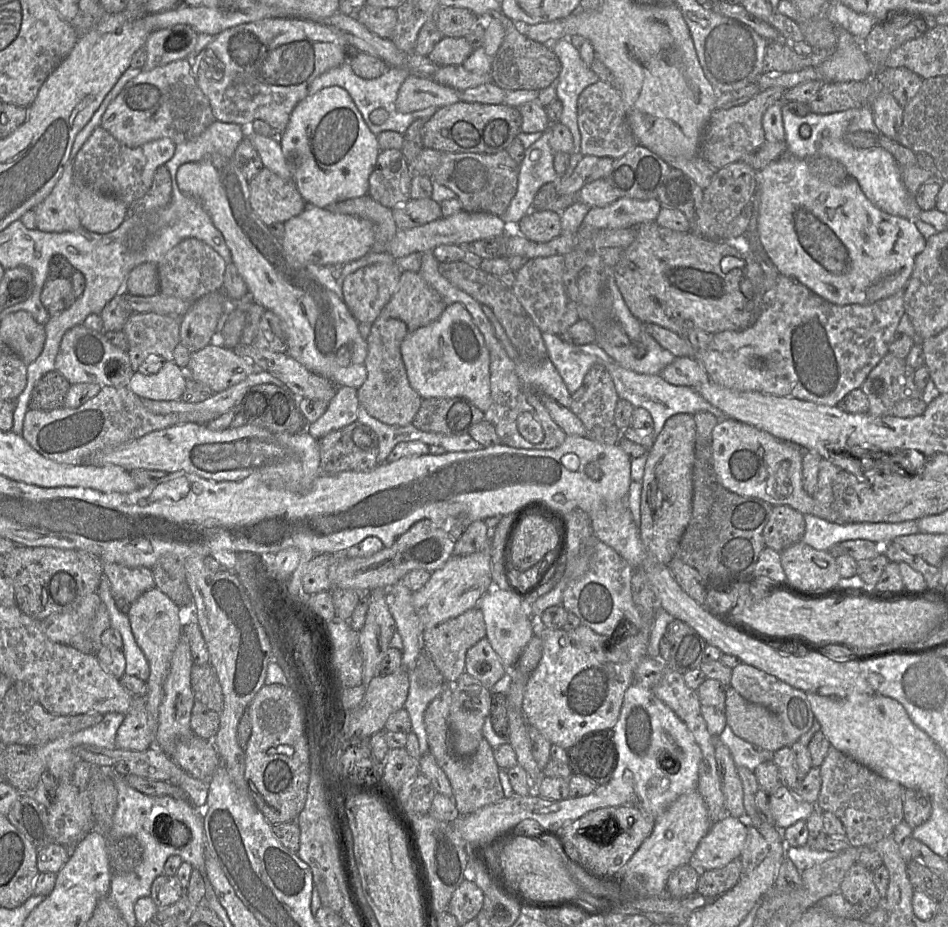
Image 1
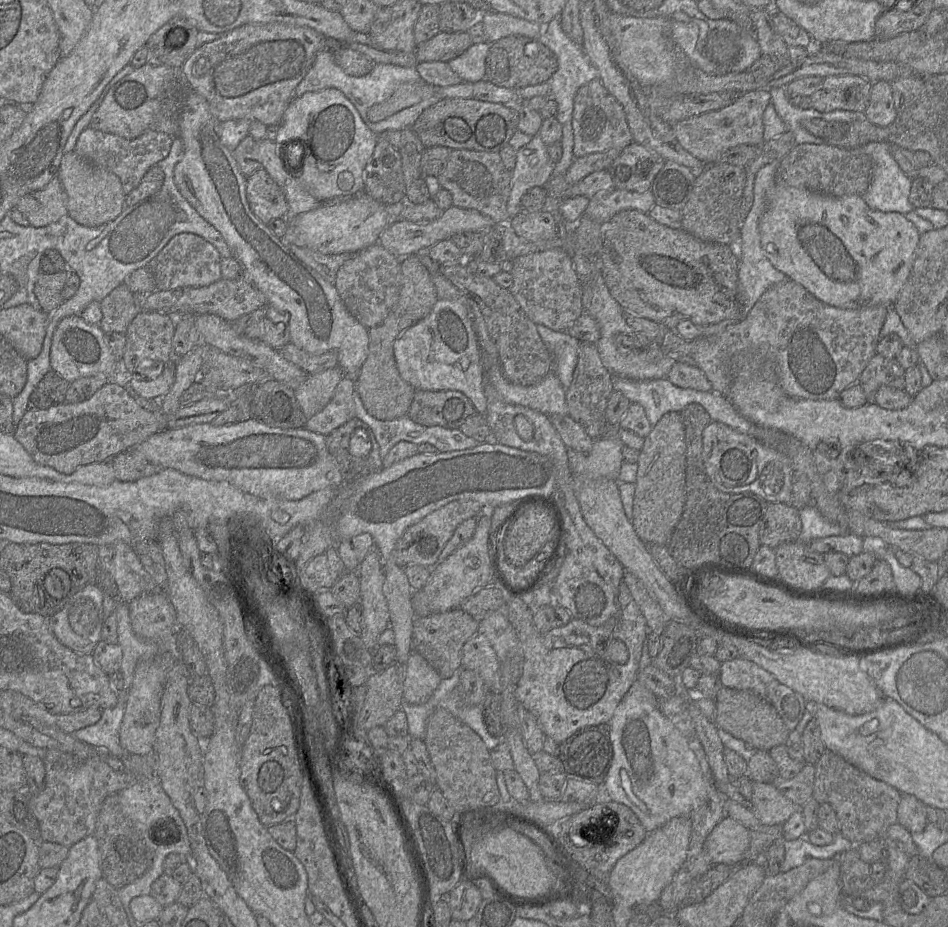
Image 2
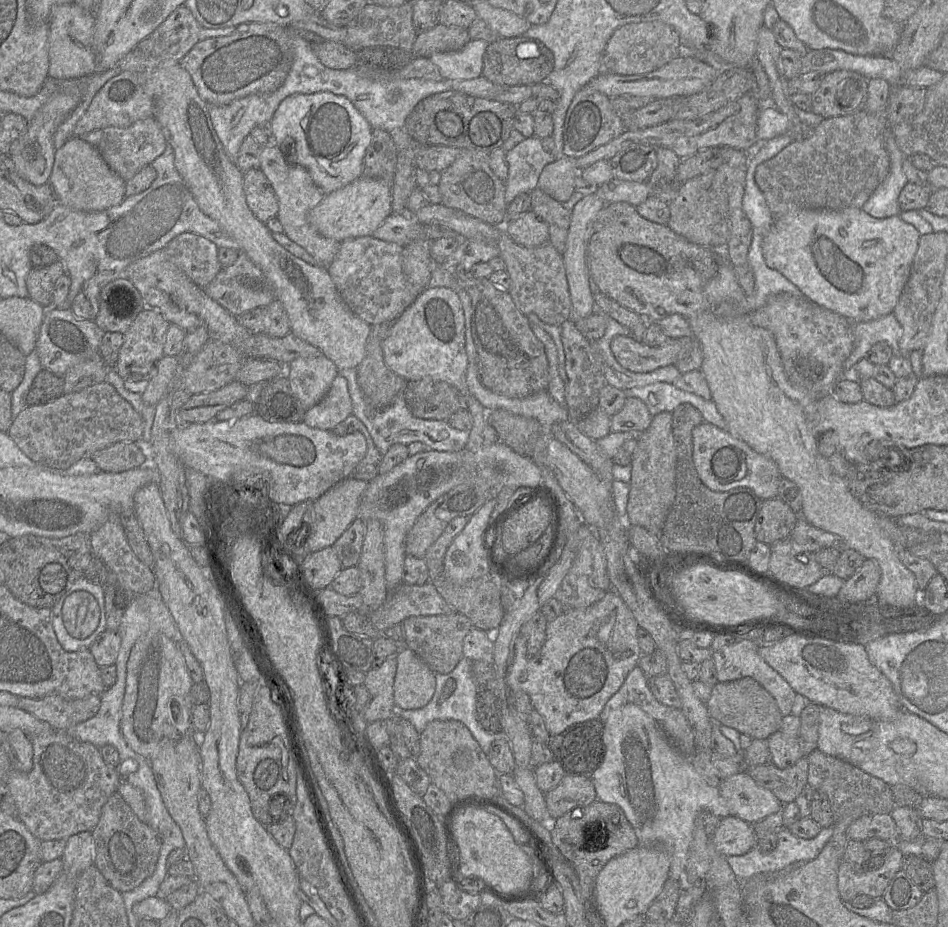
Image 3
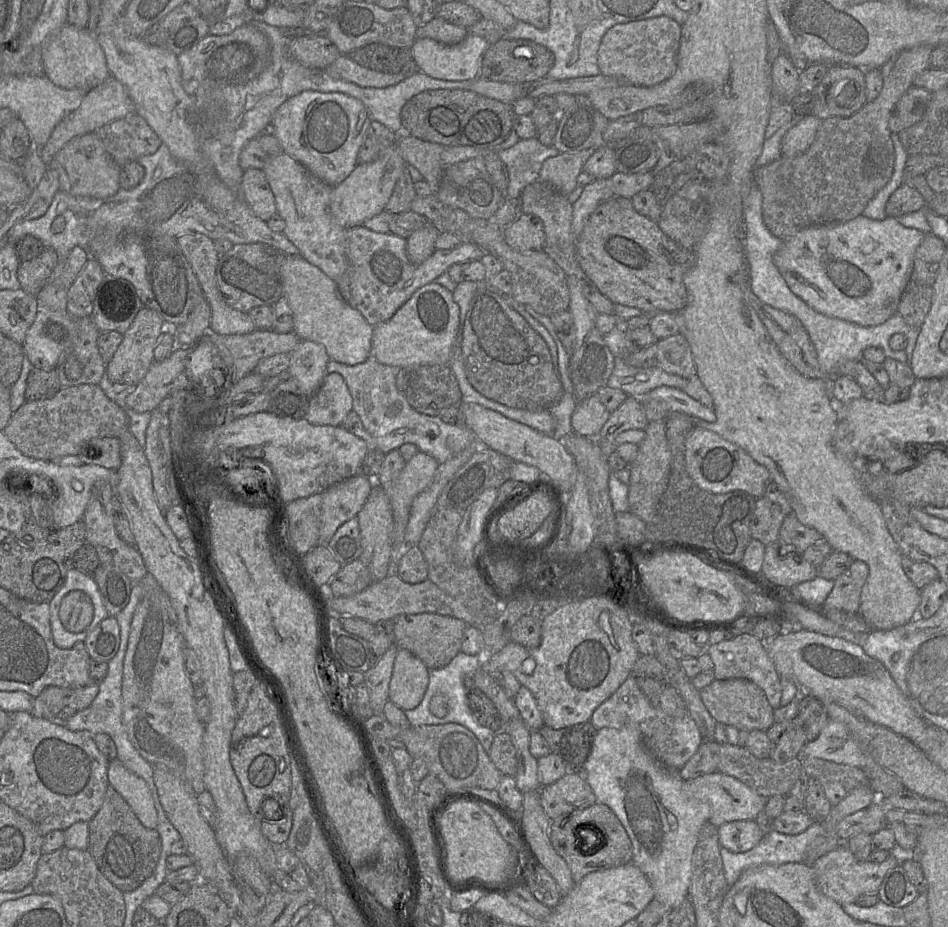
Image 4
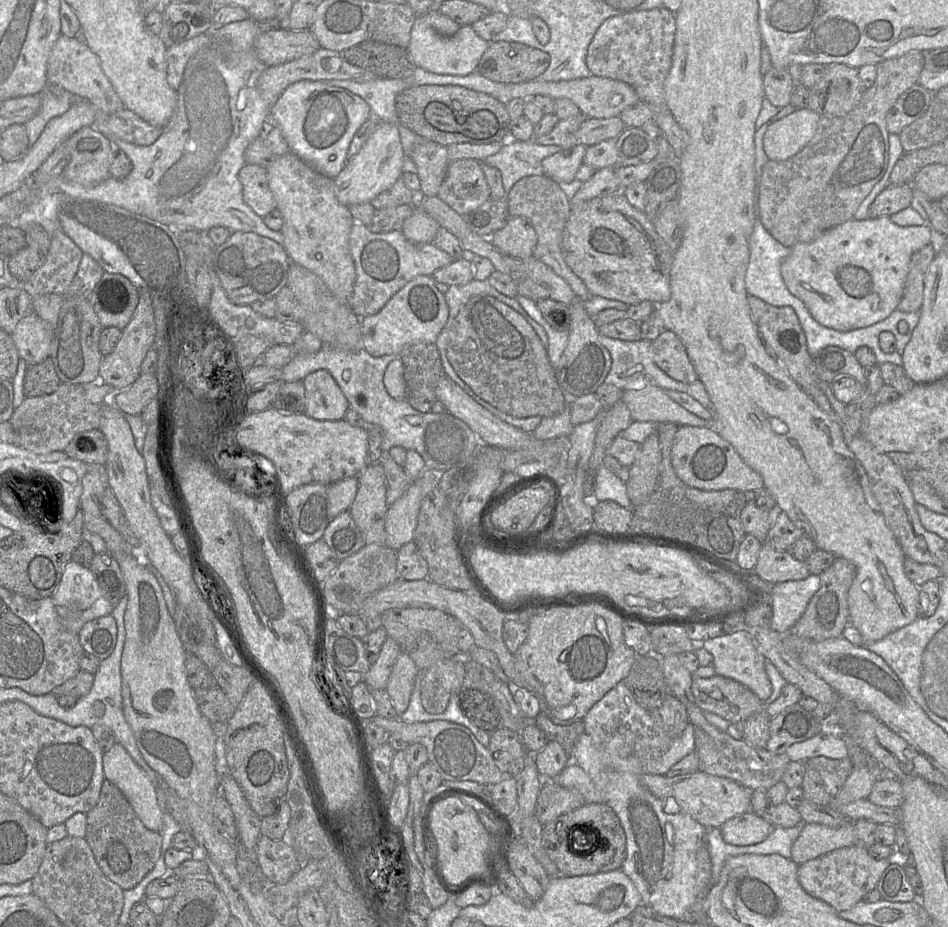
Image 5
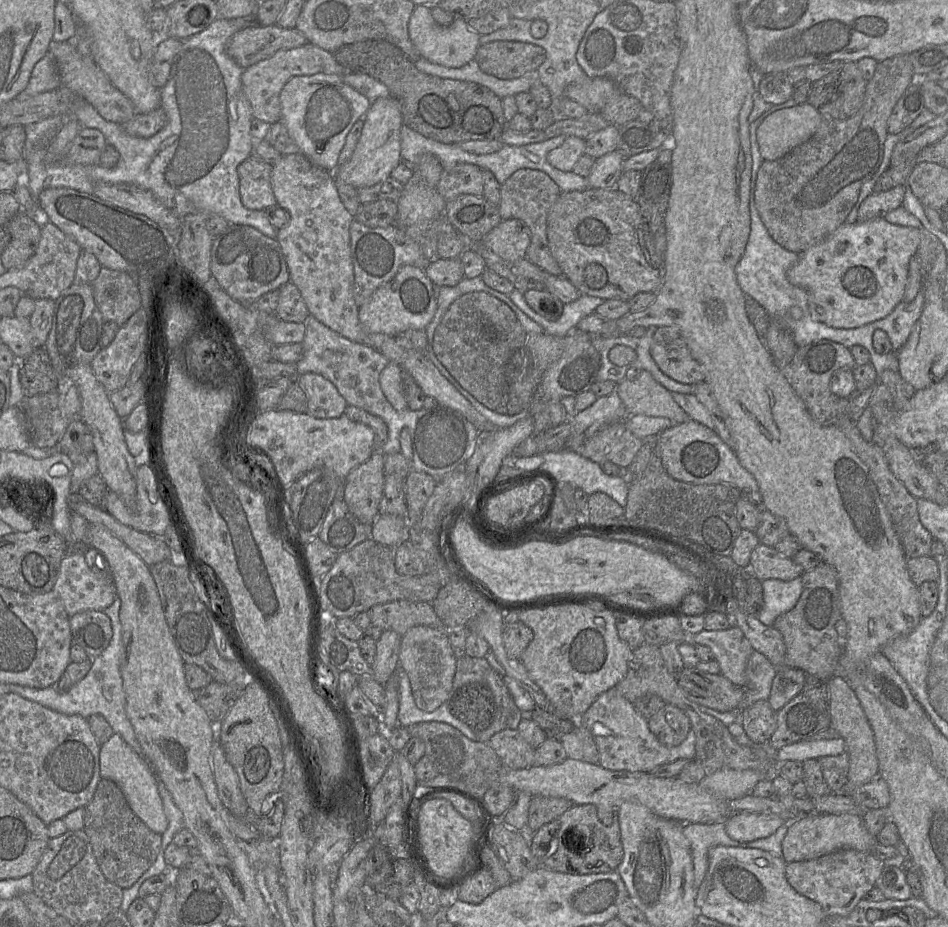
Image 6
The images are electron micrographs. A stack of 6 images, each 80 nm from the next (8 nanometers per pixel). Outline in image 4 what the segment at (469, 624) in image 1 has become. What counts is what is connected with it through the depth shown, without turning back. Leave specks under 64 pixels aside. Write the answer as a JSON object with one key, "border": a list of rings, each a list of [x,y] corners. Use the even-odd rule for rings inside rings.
{"border":[[[431,613],[399,615],[392,621],[394,644],[409,650],[429,670],[445,667],[460,652],[462,637],[468,626],[460,619]]]}

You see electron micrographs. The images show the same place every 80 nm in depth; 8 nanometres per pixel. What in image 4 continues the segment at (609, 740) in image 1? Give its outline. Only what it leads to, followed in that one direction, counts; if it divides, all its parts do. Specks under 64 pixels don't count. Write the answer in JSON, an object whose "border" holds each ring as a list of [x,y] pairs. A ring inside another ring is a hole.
{"border":[[[588,721],[558,730],[543,725],[538,732],[550,751],[562,757],[568,771],[580,772],[591,752],[597,730]]]}

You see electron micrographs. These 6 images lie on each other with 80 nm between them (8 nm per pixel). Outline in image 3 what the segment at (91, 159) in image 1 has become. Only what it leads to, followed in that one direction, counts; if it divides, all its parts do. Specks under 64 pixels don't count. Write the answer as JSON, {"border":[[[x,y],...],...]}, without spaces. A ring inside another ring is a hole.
{"border":[[[150,117],[119,128],[107,127],[80,136],[98,150],[107,165],[125,182],[133,178],[142,168],[151,165],[166,149],[167,141],[155,118]]]}

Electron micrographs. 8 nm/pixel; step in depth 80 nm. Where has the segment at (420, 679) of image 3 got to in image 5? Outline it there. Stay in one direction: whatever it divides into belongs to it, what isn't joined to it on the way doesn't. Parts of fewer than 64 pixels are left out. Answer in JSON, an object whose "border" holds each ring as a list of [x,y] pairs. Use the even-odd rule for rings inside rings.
{"border":[[[401,651],[386,686],[386,691],[399,717],[409,705],[417,674],[417,667],[409,653]]]}

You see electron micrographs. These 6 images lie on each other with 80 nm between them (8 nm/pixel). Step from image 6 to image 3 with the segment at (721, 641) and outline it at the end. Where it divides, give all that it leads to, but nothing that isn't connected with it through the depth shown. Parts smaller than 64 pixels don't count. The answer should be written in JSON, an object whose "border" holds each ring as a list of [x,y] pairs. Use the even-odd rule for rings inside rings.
{"border":[[[739,640],[725,646],[711,655],[719,682],[729,682],[749,677],[757,681],[775,699],[782,716],[795,715],[800,717],[802,710],[810,702],[791,688],[786,680],[775,671],[758,653],[758,645],[752,640]]]}

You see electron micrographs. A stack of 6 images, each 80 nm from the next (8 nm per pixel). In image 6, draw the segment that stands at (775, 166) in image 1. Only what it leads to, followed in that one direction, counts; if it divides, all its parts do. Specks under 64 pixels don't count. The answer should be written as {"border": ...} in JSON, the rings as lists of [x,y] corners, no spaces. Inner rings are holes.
{"border":[[[884,217],[874,218],[865,222],[855,222],[853,224],[844,222],[826,239],[801,253],[797,263],[788,269],[786,274],[787,279],[792,285],[799,287],[806,292],[808,297],[808,308],[813,320],[838,329],[861,327],[868,323],[883,319],[902,301],[909,274],[909,262],[916,254],[920,243],[920,237],[920,229],[891,224],[886,221]]]}

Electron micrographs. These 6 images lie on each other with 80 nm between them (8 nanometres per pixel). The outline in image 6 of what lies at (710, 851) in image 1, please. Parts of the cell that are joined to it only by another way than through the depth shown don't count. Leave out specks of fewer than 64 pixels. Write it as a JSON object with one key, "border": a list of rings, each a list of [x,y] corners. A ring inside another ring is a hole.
{"border":[[[739,812],[731,815],[725,824],[730,838],[751,842],[769,837],[785,822],[785,819],[773,813]]]}

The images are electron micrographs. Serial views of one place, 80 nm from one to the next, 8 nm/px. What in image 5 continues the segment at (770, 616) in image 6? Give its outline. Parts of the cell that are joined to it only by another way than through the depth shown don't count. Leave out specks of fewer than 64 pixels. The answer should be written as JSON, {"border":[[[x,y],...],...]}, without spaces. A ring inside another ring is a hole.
{"border":[[[815,574],[802,580],[774,584],[767,597],[772,609],[770,628],[781,635],[791,633],[819,587],[820,578]]]}

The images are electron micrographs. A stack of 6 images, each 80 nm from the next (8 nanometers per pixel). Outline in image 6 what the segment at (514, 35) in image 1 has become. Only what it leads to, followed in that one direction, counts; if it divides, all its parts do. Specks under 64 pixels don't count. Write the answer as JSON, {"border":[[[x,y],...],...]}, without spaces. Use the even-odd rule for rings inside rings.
{"border":[[[509,40],[481,44],[473,59],[482,72],[503,80],[516,79],[535,71],[544,60],[543,48]]]}

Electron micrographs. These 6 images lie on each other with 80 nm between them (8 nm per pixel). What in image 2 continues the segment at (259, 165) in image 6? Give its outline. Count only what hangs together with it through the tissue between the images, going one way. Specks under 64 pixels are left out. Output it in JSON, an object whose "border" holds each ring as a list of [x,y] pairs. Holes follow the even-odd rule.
{"border":[[[263,168],[247,177],[247,199],[252,212],[263,223],[285,218],[288,204],[283,189]]]}

